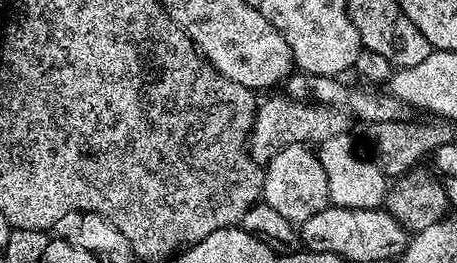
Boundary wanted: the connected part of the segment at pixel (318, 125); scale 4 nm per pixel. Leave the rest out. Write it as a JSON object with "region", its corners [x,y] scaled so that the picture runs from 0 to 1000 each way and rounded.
{"region":[[[628,361],[591,369],[565,403],[565,430],[556,441],[556,479],[547,502],[543,563],[549,597],[567,620],[591,612],[621,559],[632,551],[674,551],[694,559],[709,548],[733,513],[766,506],[770,445],[753,414],[718,399],[689,395],[681,380],[643,380]]]}

